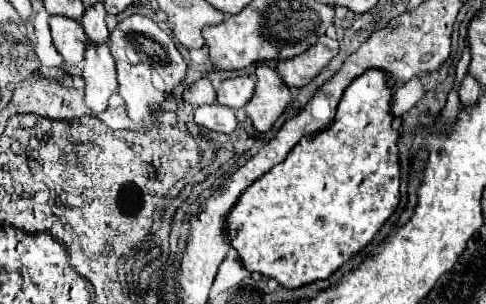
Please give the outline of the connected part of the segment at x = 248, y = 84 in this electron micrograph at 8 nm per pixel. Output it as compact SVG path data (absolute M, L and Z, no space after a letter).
M247 75L233 77L221 83L217 91L217 103L227 105L231 109L239 109L253 97L253 91L255 91L255 81L251 77Z

